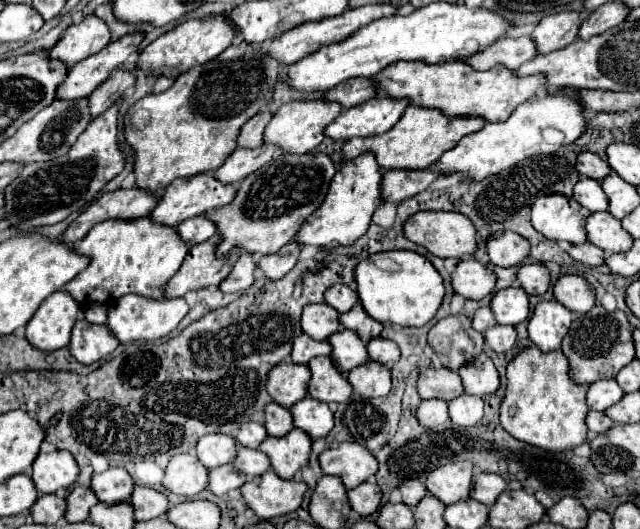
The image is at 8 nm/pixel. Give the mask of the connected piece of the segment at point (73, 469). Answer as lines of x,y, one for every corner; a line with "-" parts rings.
54,450
50,454
40,452
32,464
32,480
39,495
68,490
78,480
78,474
80,468
66,450

